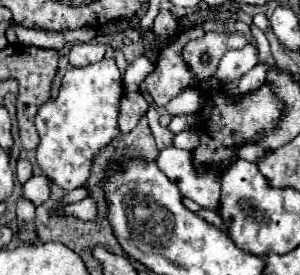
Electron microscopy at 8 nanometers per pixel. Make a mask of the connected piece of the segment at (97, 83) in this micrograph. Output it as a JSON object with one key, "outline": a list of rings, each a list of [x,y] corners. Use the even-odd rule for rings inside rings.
{"outline":[[[101,59],[85,67],[71,67],[61,79],[57,99],[47,101],[39,109],[39,113],[35,115],[35,127],[41,137],[37,145],[37,163],[43,169],[43,173],[51,181],[55,181],[59,187],[77,189],[87,181],[91,159],[101,151],[101,147],[105,147],[117,135],[117,107],[119,107],[121,95],[123,95],[123,83],[121,83],[121,73],[115,61]]]}

